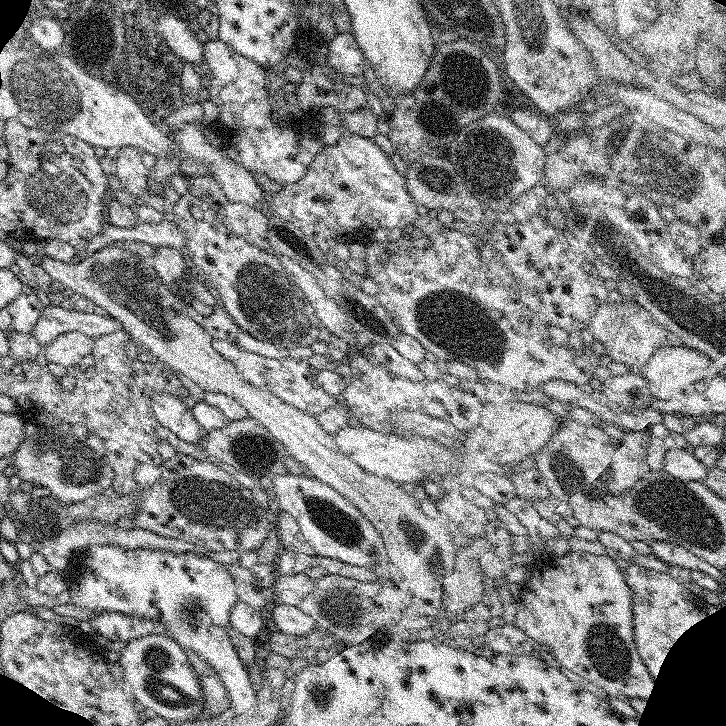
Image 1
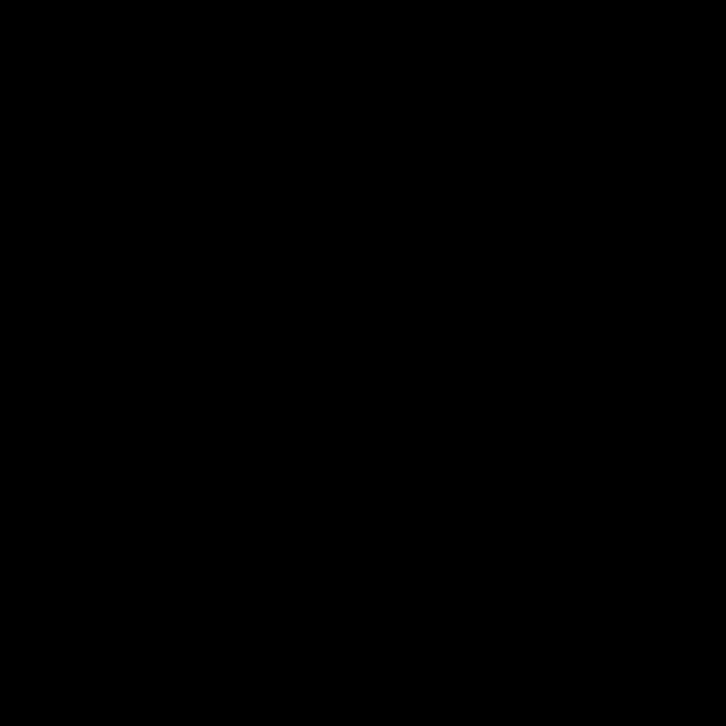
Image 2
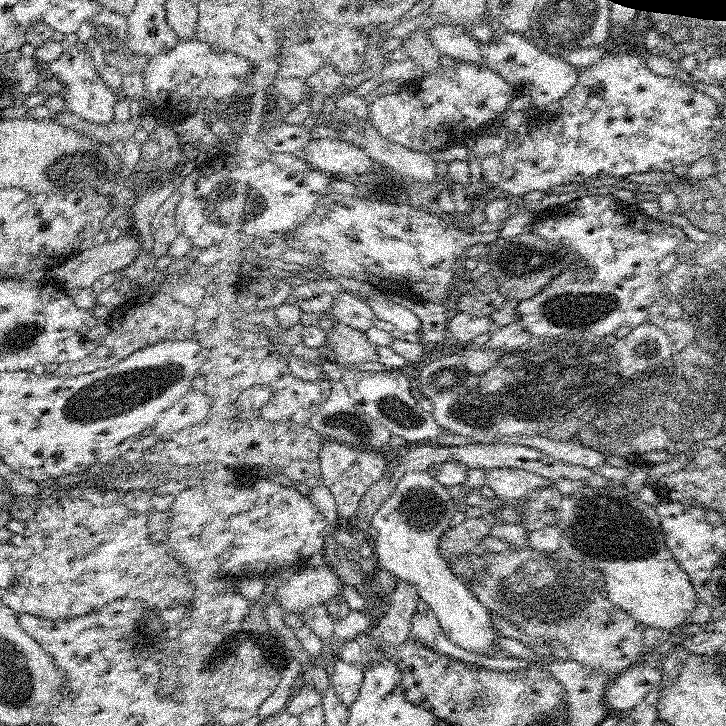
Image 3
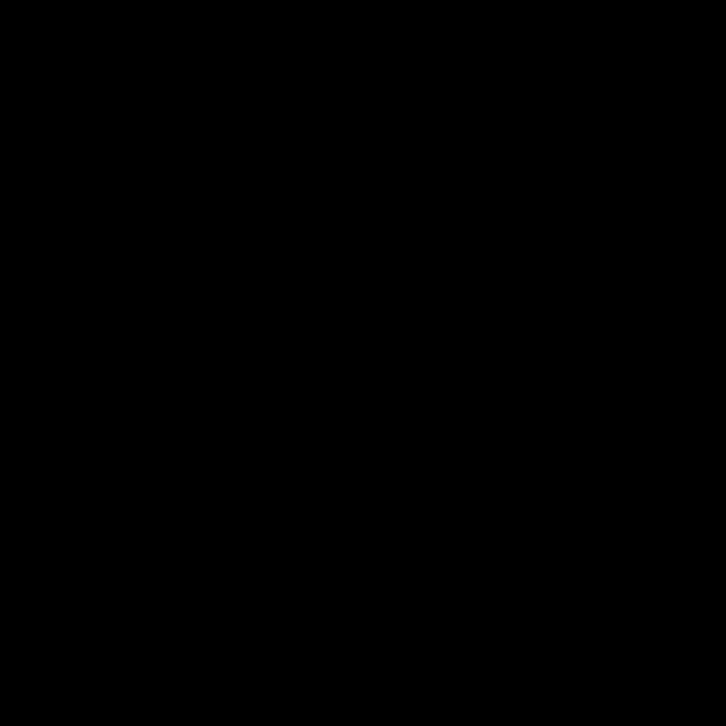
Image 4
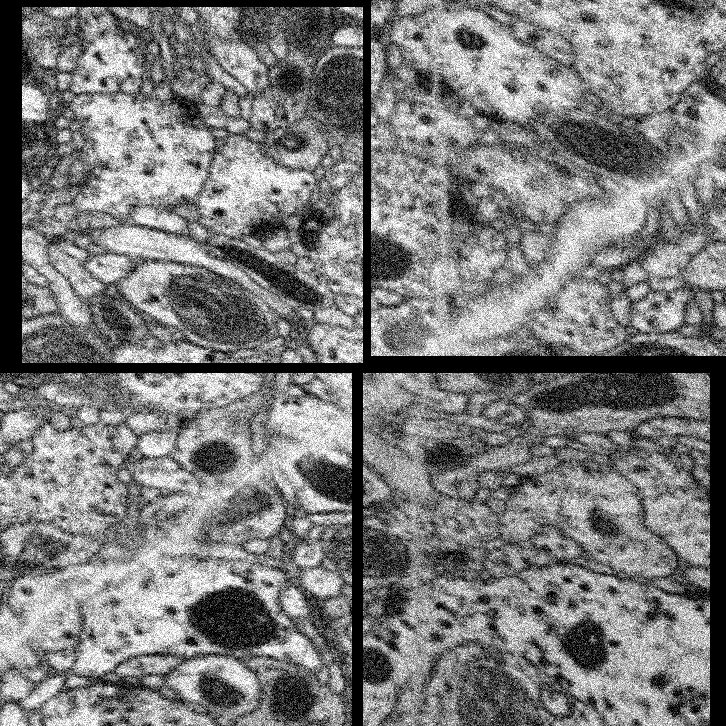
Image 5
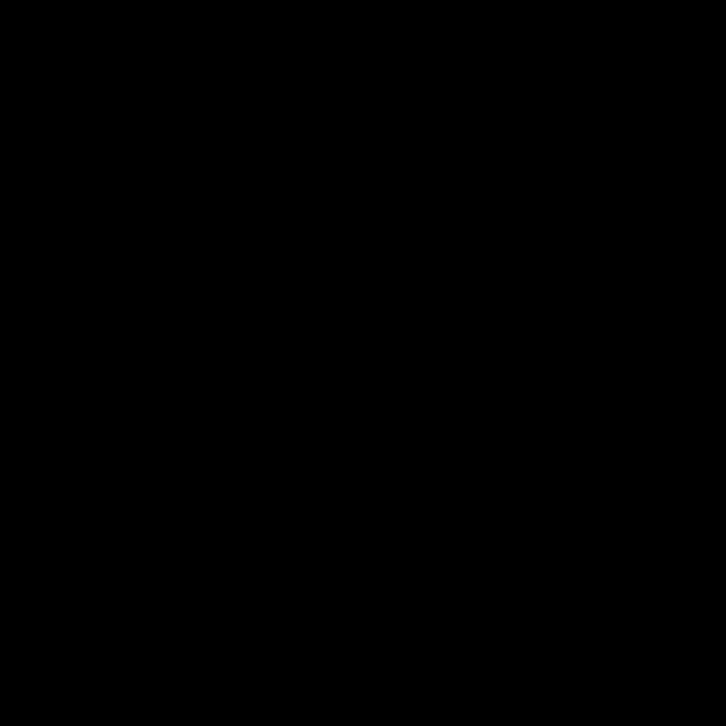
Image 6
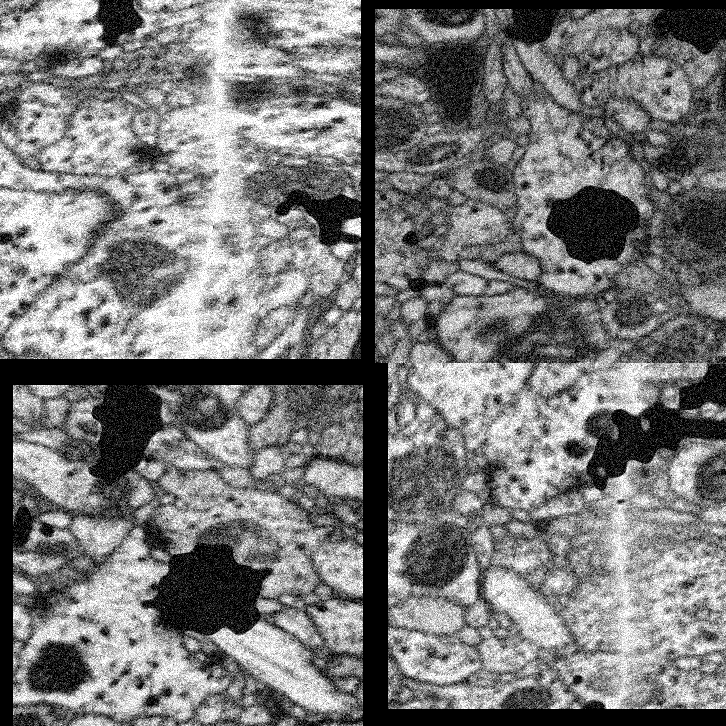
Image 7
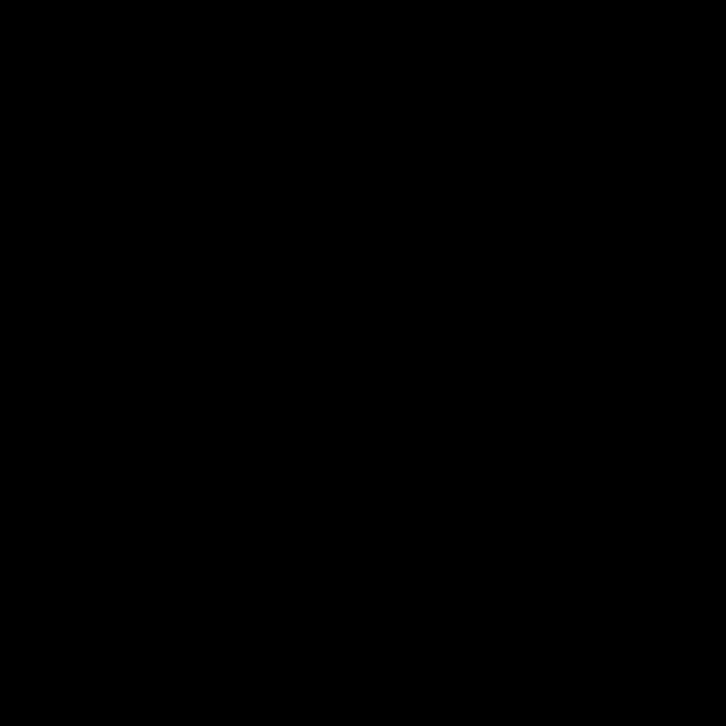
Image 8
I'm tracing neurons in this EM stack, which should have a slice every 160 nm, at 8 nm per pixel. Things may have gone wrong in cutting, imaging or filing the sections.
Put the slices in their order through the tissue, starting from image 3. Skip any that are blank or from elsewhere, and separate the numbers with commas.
3, 7, 5, 1

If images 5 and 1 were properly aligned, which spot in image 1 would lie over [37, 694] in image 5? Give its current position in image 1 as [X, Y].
[7, 614]

